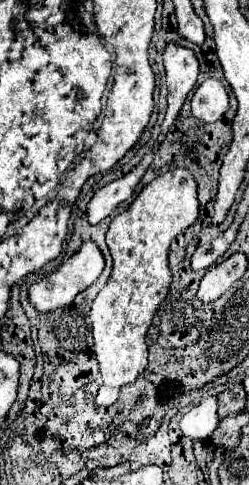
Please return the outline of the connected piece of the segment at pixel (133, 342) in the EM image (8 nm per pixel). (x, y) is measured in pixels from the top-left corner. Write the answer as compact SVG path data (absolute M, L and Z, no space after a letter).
M176 168L146 184L138 198L122 214L112 218L106 232L106 244L110 248L114 268L110 280L98 292L90 312L94 354L102 374L96 404L112 406L120 396L120 388L138 378L140 364L148 366L146 332L172 284L168 248L180 232L198 220L198 216L200 202L196 198L194 176L184 168Z

